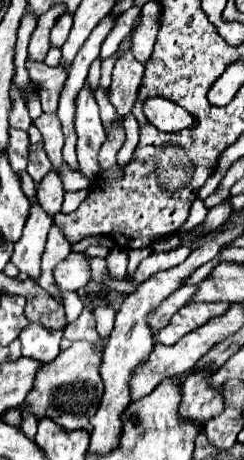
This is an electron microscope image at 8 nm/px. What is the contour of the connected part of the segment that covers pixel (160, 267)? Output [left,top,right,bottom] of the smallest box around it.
[134,245,190,281]

